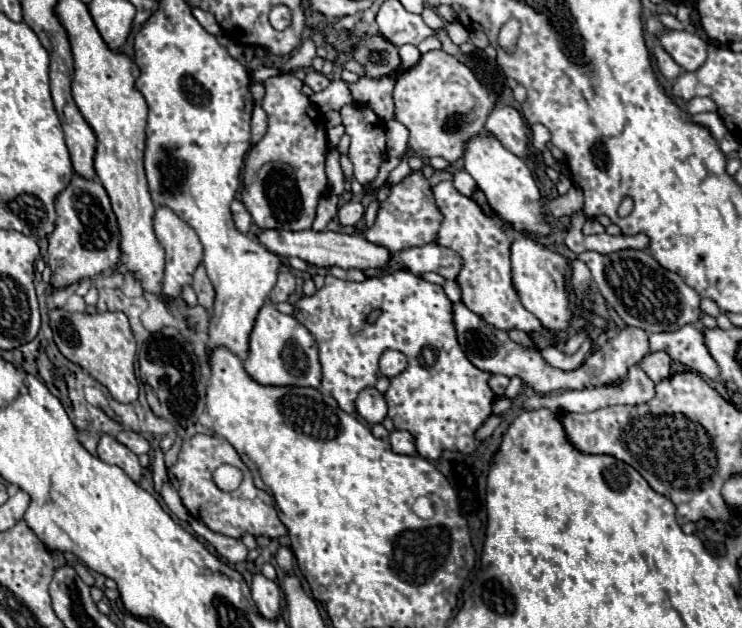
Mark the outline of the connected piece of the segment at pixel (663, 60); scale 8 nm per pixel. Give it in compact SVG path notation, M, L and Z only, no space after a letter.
M659 44L655 46L653 52L655 52L655 58L657 58L657 66L659 66L659 70L663 72L665 78L673 80L673 78L677 78L681 74L681 66Z

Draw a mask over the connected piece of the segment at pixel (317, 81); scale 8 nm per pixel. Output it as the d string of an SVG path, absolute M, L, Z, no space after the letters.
M309 70L307 72L307 84L313 88L313 92L321 92L323 88L327 88L329 86L329 78L327 76L323 76L323 74L319 74L319 72L315 72L315 70Z

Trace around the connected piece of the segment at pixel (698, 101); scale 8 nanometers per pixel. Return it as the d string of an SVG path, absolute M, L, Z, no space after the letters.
M693 98L687 102L687 112L693 116L693 114L699 114L699 112L715 112L715 102L709 100L709 98Z

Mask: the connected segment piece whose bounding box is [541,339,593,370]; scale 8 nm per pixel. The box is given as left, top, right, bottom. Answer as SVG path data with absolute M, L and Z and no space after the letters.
M586 339L582 344L580 350L577 350L575 354L571 354L571 356L567 356L563 350L559 350L559 348L545 348L545 350L541 350L541 354L543 354L543 358L551 364L551 366L555 366L555 368L561 368L561 370L575 370L575 368L579 368L581 364L583 364L583 360L585 360L585 356L587 356L592 349L593 341L591 339Z

